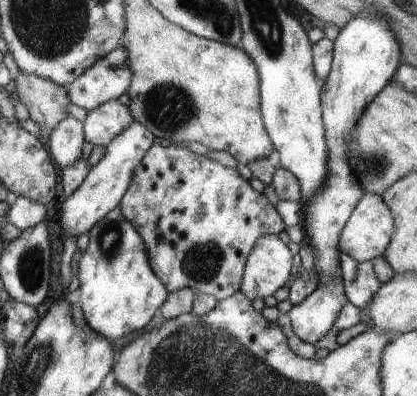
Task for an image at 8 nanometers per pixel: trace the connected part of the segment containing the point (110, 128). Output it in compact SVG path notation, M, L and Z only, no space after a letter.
M118 99L109 100L98 108L88 111L84 121L84 136L86 141L93 145L107 147L123 133L123 129L135 123L130 109L121 104Z

